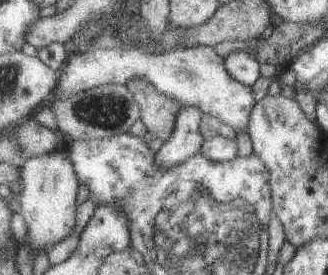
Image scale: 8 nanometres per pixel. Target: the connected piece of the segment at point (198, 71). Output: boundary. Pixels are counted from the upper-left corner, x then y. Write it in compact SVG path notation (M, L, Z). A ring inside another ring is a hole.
M98 46L97 47L89 47L91 51L87 51L87 53L80 53L79 55L69 55L69 59L67 59L67 65L65 65L65 70L61 69L61 72L59 75L59 81L57 81L57 87L54 87L54 90L52 91L52 94L50 95L49 99L45 101L43 104L38 105L38 108L34 111L32 115L35 115L37 110L44 105L49 105L50 101L53 98L56 99L63 99L63 97L71 97L73 93L78 93L79 91L86 91L95 87L99 87L101 85L125 85L127 81L131 81L131 79L142 79L142 81L146 81L149 83L149 85L152 85L153 89L159 93L159 95L165 95L165 97L169 99L173 99L173 101L177 101L179 103L180 107L193 107L195 109L199 109L202 114L207 113L209 117L215 117L215 119L219 121L223 121L225 125L229 125L231 129L236 131L247 131L247 123L249 123L249 115L251 113L251 109L253 109L253 105L255 105L255 99L253 99L253 93L251 93L251 89L249 87L245 87L245 85L241 85L241 83L238 83L227 73L227 69L225 69L225 65L223 65L223 58L219 57L215 51L213 51L213 46L196 46L193 48L178 48L177 50L172 51L165 51L162 53L152 53L148 54L147 51L141 50L139 47L126 47L124 46L121 49L101 49Z

